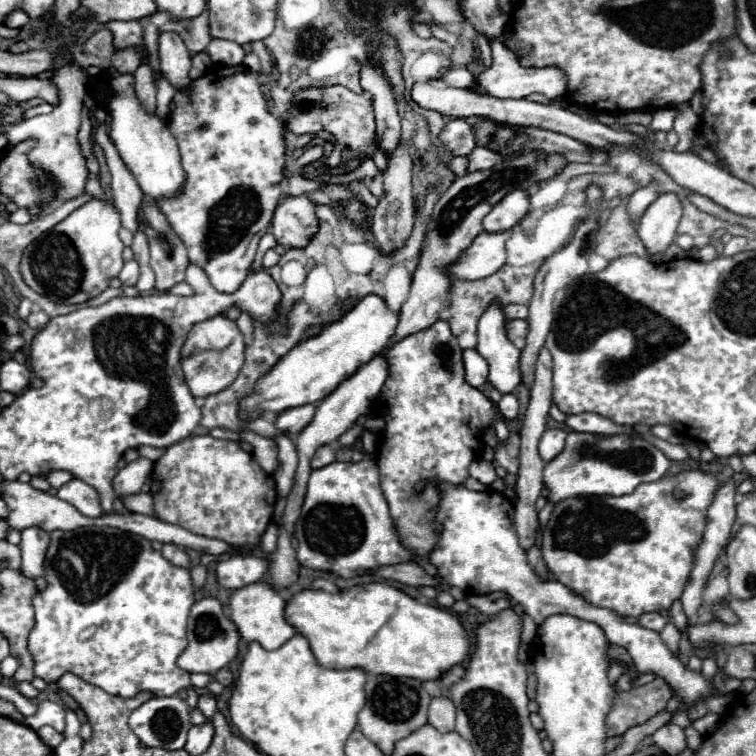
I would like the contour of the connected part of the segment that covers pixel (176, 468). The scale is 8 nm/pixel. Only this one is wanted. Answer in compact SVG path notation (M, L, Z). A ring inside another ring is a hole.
M192 434L182 442L170 444L154 462L150 496L154 498L154 514L158 520L206 538L246 546L258 544L272 520L276 484L238 442L218 440L210 434Z

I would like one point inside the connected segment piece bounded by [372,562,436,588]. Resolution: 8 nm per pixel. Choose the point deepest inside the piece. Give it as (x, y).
(411, 573)

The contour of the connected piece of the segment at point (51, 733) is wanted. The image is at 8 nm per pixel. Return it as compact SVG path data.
M42 726L42 728L38 730L38 736L40 736L50 748L56 748L56 746L64 740L64 736L62 736L60 732L56 732L52 726Z

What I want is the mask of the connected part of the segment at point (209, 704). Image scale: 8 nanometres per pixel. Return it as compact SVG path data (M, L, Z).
M210 694L199 696L197 707L201 710L204 716L210 720L217 711L216 698L210 696Z

